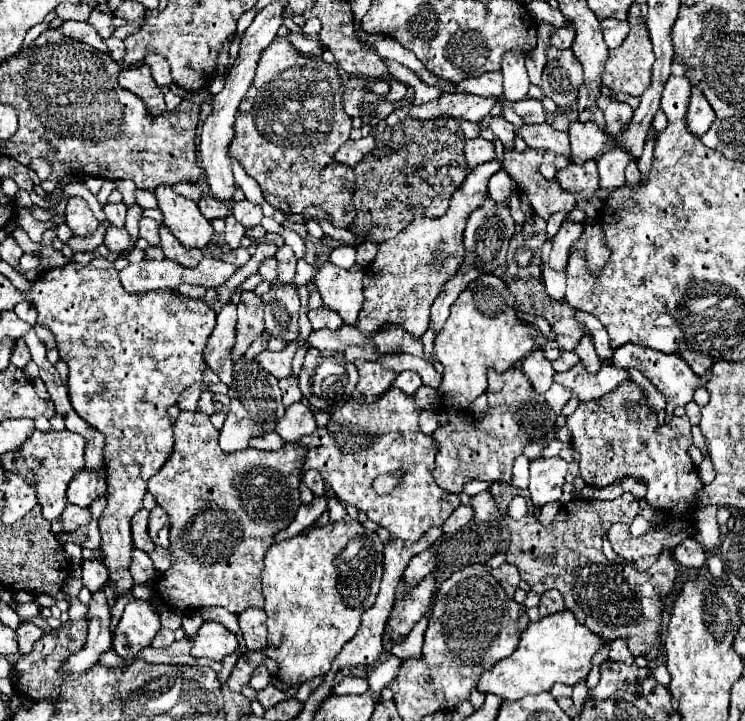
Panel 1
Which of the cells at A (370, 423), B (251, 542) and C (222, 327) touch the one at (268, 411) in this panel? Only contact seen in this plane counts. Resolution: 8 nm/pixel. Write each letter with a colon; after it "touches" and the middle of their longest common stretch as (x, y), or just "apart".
A: apart
B: touches (228, 452)
C: touches (232, 374)

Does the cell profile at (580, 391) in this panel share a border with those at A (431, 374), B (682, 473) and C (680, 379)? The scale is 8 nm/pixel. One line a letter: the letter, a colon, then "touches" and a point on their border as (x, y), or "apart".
A: apart
B: touches (607, 393)
C: touches (617, 367)

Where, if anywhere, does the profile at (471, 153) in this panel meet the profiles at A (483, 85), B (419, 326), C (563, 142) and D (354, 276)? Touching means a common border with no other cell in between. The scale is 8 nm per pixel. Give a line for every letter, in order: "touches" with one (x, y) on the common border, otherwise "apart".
A: apart
B: touches (483, 163)
C: apart
D: apart

